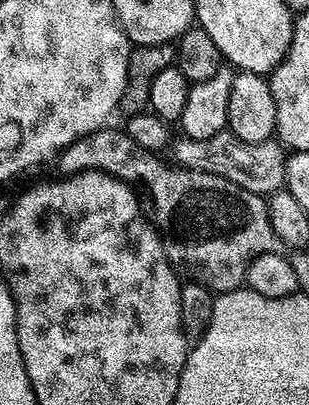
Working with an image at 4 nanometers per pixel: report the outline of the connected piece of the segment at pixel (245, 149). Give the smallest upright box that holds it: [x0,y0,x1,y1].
[175,129,288,197]

